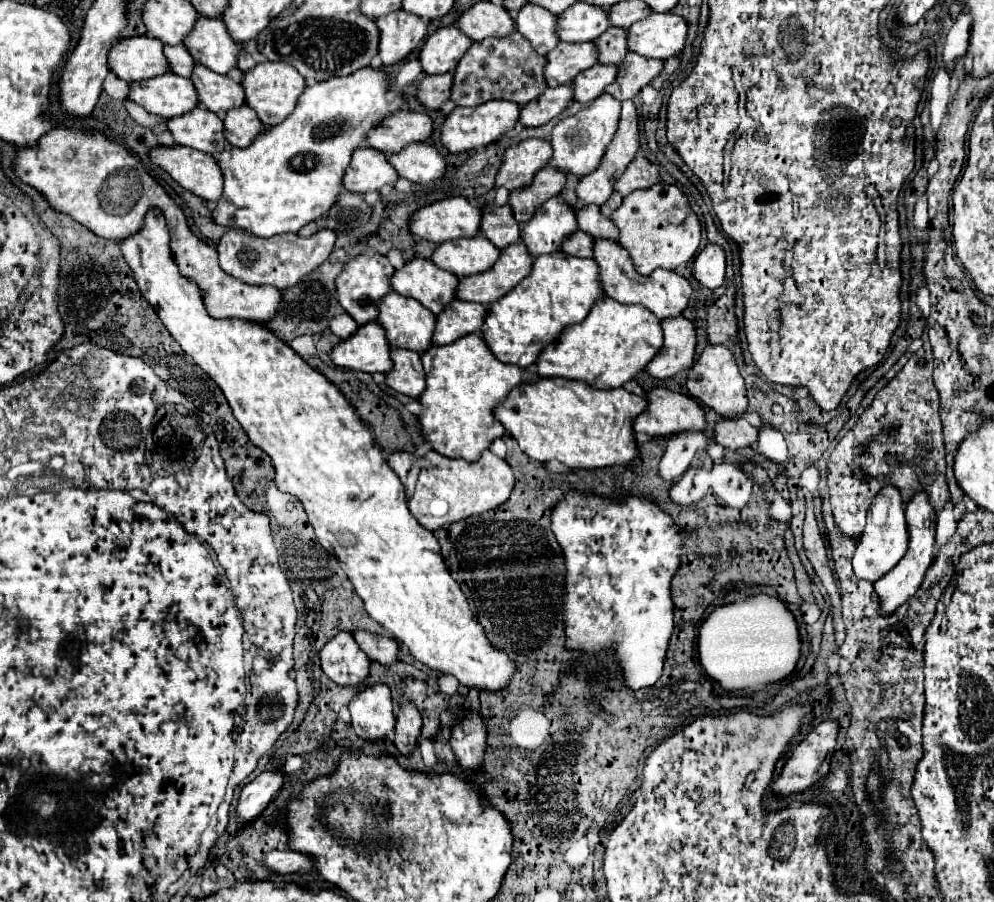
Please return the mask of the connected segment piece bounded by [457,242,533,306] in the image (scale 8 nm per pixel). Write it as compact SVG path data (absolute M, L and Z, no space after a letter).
M523 242L511 244L507 250L501 250L501 258L493 270L487 270L479 276L475 274L461 278L457 298L491 306L493 302L507 296L521 280L525 280L531 274L531 268L533 258L527 252L527 246Z

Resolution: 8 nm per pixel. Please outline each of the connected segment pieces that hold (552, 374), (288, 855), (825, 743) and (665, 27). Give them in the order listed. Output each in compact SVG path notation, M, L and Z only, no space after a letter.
M603 298L583 320L583 324L575 324L567 328L557 342L547 346L543 354L539 354L535 366L541 378L565 378L565 380L579 380L589 382L595 390L613 390L621 388L625 382L633 380L639 372L647 368L647 364L657 356L663 346L663 330L659 320L651 314L651 310L643 306L623 306L611 298Z
M273 850L267 854L265 864L277 874L291 874L297 870L309 870L315 866L315 860L309 854L293 850Z
M825 720L819 726L815 726L807 734L807 738L795 748L793 756L787 760L783 772L779 774L779 778L775 780L775 784L771 788L777 794L791 794L791 792L807 790L817 780L821 780L829 772L829 762L831 762L831 756L835 752L835 744L837 744L837 732L839 732L839 722L837 720Z
M663 12L635 22L629 32L629 50L645 58L671 58L685 48L689 24L685 18Z

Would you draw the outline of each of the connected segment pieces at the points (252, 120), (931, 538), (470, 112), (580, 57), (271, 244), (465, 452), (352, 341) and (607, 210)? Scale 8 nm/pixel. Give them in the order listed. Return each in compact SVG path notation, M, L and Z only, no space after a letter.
M245 104L235 110L229 110L223 122L225 122L225 138L235 148L247 148L265 130L255 110L251 110Z
M919 490L919 492L913 494L913 498L907 502L905 516L907 516L907 526L909 526L909 548L907 548L905 556L887 574L883 574L873 584L875 586L875 592L879 594L883 612L887 612L887 614L893 614L907 598L911 598L919 590L919 586L921 586L921 582L925 578L925 572L927 572L927 568L933 562L933 548L935 548L935 508L931 506L929 494L925 490Z
M491 100L485 102L483 106L473 106L473 108L455 108L443 128L441 128L441 142L447 150L451 150L453 154L461 154L461 152L469 152L475 148L485 148L495 144L499 138L503 138L509 130L513 130L519 122L519 114L521 114L521 106L515 102L503 102L503 100Z
M559 42L555 50L547 54L547 66L545 66L545 78L551 88L561 84L571 84L575 76L591 66L595 66L599 60L599 52L595 42Z
M227 230L219 244L219 264L221 268L239 278L245 284L251 286L275 286L279 290L295 286L303 276L313 272L317 266L321 266L327 256L331 254L335 244L335 232L331 230L319 230L319 234L313 234L311 238L301 238L297 234L279 234L271 238L261 238L255 236L247 230Z
M479 334L463 336L449 346L433 346L421 360L427 372L427 388L419 398L423 406L419 414L423 432L433 442L433 450L447 458L463 458L465 462L477 462L495 438L505 436L503 424L495 418L495 408L503 404L507 394L523 382L537 380L533 372L499 362Z
M379 322L359 326L359 330L351 338L333 348L331 358L341 368L363 370L369 374L387 374L393 366L389 340L385 336L385 328Z
M613 192L613 194L611 194L611 198L601 206L603 216L611 216L611 214L621 206L621 202L623 202L623 196L619 196L617 192Z

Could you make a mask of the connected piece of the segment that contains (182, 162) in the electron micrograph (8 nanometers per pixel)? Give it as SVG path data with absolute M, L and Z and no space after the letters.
M187 146L153 148L151 160L167 170L183 188L209 202L219 202L223 194L223 172L219 162L205 152Z

